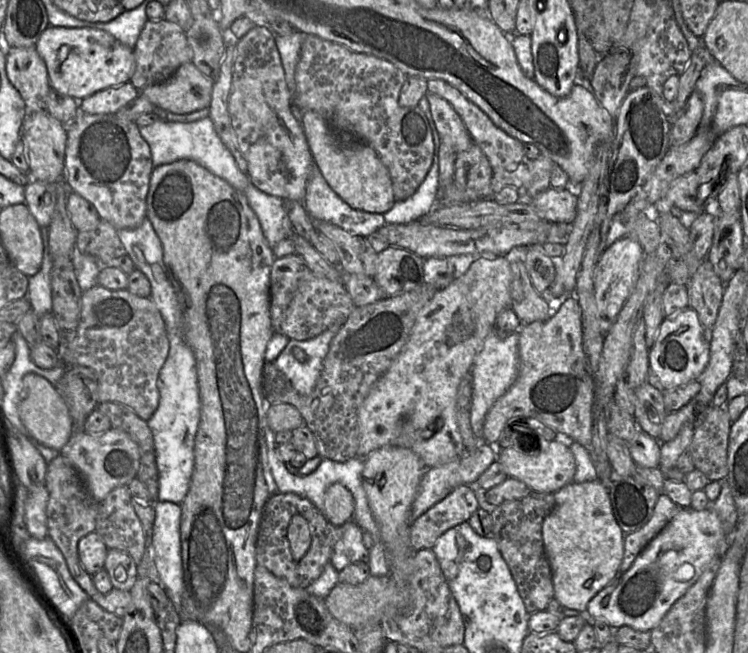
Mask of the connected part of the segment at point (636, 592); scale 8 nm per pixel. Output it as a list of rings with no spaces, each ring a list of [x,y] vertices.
[[[680,507],[670,522],[639,553],[632,565],[616,577],[588,603],[586,616],[588,619],[599,619],[613,629],[630,626],[638,631],[653,630],[665,616],[672,605],[680,599],[697,581],[705,567],[717,556],[722,556],[729,545],[718,515],[711,509],[694,510]]]

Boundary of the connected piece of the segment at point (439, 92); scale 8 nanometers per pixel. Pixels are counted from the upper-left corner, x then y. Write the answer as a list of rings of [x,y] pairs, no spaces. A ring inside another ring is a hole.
[[[427,79],[428,92],[446,100],[462,119],[473,142],[487,157],[492,170],[513,170],[520,162],[525,160],[524,143],[510,136],[495,125],[489,116],[476,104],[470,101],[459,89],[441,79]]]

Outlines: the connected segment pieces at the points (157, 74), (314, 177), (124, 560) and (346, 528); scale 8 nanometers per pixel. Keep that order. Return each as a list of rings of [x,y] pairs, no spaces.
[[[167,20],[147,21],[133,48],[135,71],[130,83],[139,91],[168,80],[184,63],[191,63],[192,50],[188,45],[185,32]]]
[[[315,164],[309,176],[303,204],[314,221],[329,222],[362,237],[369,237],[386,224],[384,214],[370,213],[349,206],[329,186]]]
[[[108,549],[104,568],[115,589],[130,591],[138,577],[138,565],[121,550]]]
[[[352,520],[340,527],[336,552],[331,557],[331,564],[337,571],[340,572],[348,565],[356,562],[369,562],[370,550],[365,548],[362,535],[363,530]]]

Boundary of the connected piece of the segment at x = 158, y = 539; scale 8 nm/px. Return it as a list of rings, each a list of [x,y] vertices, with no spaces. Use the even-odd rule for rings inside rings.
[[[154,502],[155,519],[151,545],[156,572],[174,609],[181,613],[183,566],[181,557],[181,504]]]

